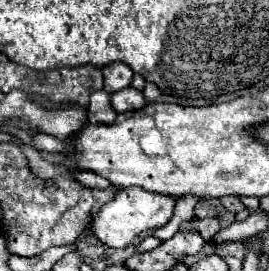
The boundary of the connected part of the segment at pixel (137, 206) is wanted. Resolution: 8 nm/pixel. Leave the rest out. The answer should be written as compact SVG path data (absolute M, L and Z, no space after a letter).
M122 188L116 192L114 200L110 200L108 204L104 204L96 216L92 216L88 220L88 228L92 230L92 234L106 246L110 248L126 248L132 244L132 240L146 232L146 230L154 230L160 228L164 224L168 224L168 220L172 218L176 200L172 196L162 196L162 194L154 194L142 188Z

